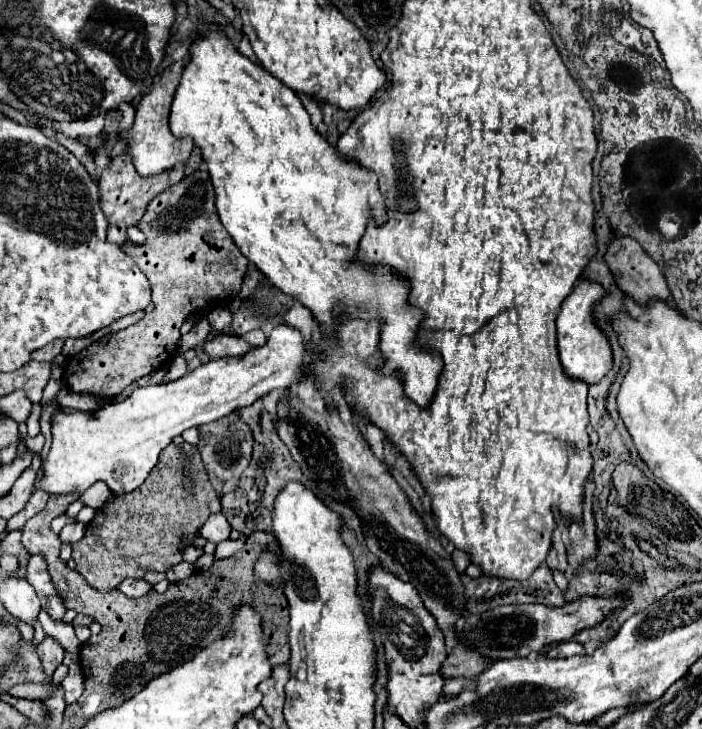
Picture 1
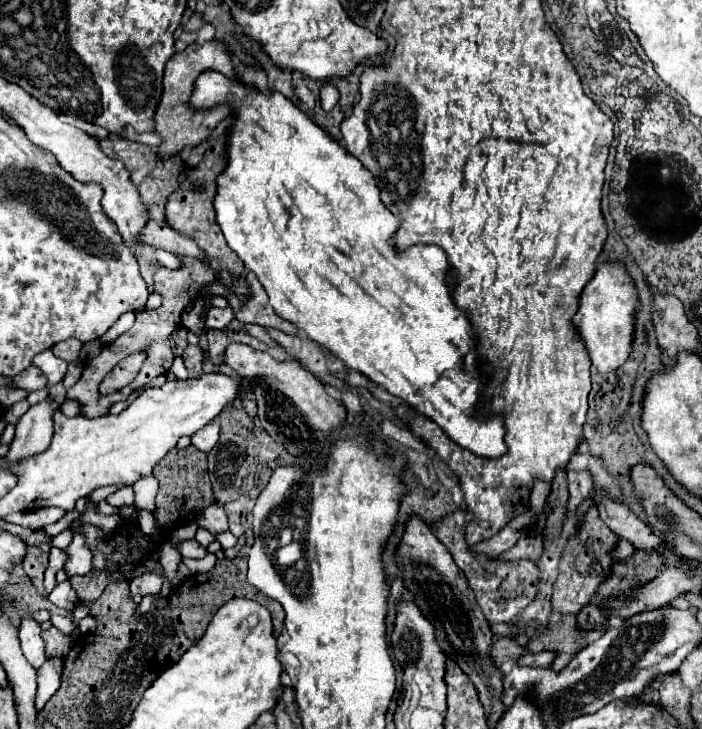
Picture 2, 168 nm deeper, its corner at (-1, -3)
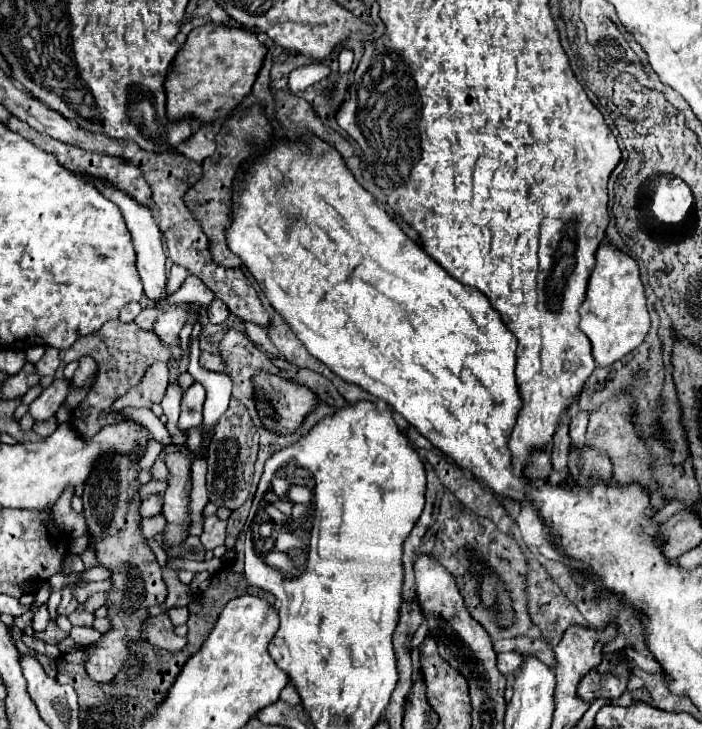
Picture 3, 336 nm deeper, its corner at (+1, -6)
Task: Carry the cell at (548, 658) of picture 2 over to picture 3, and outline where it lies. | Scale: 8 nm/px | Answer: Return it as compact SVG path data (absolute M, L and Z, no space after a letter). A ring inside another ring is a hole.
M501 652L501 654L497 654L497 668L505 676L517 672L519 664L521 664L521 654L519 652Z

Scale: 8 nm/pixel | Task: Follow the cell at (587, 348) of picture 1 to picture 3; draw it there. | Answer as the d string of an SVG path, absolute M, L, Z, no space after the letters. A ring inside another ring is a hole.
M609 242L599 246L595 252L595 268L589 276L585 300L579 306L579 316L579 328L589 338L593 346L593 358L599 366L611 366L643 342L651 320L645 306L645 288L641 284L635 258L617 250Z

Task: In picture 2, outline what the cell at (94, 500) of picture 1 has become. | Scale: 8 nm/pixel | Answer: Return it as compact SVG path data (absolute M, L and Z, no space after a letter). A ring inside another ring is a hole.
M121 487L115 493L111 493L107 497L107 503L113 507L121 507L121 505L133 505L133 489L131 487Z

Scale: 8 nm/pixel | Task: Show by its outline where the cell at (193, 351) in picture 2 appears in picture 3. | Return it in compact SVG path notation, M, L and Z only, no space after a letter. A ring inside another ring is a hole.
M203 352L201 354L201 364L207 366L209 370L213 372L225 372L225 364L223 364L223 358L219 354L209 354L209 352Z

